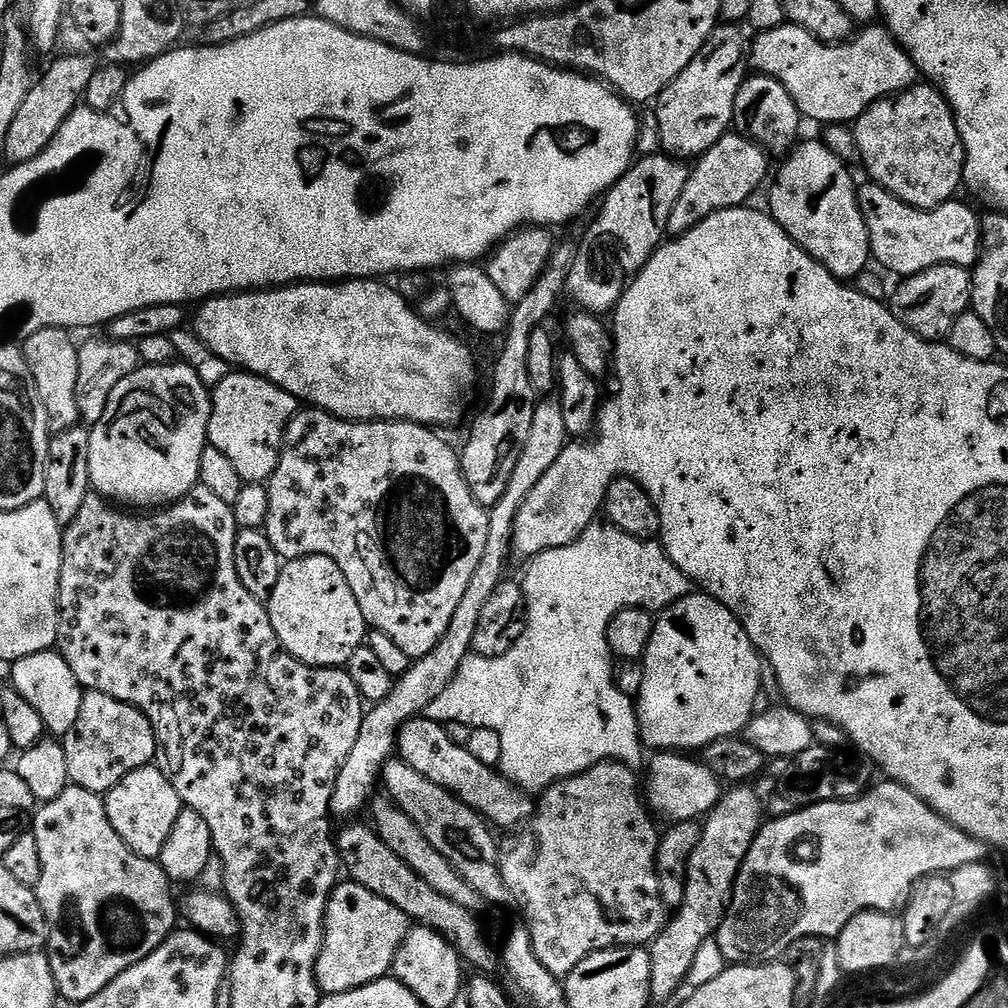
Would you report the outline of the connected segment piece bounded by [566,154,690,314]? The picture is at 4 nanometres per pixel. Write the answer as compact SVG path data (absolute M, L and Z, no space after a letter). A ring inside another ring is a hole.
M667 154L644 156L608 189L599 205L600 213L576 248L567 295L585 312L608 314L615 309L632 279L646 266L665 239L670 213L678 203L690 171L685 161ZM604 204L604 205L603 205ZM605 312L605 313L604 313Z

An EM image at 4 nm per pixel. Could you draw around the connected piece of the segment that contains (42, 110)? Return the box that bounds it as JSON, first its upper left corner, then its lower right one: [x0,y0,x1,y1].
[2,56,94,165]

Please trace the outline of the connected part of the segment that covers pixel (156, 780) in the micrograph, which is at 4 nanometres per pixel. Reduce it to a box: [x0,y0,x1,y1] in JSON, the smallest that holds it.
[104,766,182,861]

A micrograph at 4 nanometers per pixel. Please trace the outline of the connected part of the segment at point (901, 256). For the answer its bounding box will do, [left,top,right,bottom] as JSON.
[859,184,982,278]

